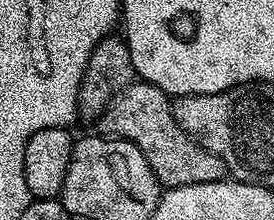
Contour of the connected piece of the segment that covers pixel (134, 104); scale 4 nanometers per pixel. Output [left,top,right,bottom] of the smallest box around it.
[96,80,227,187]

